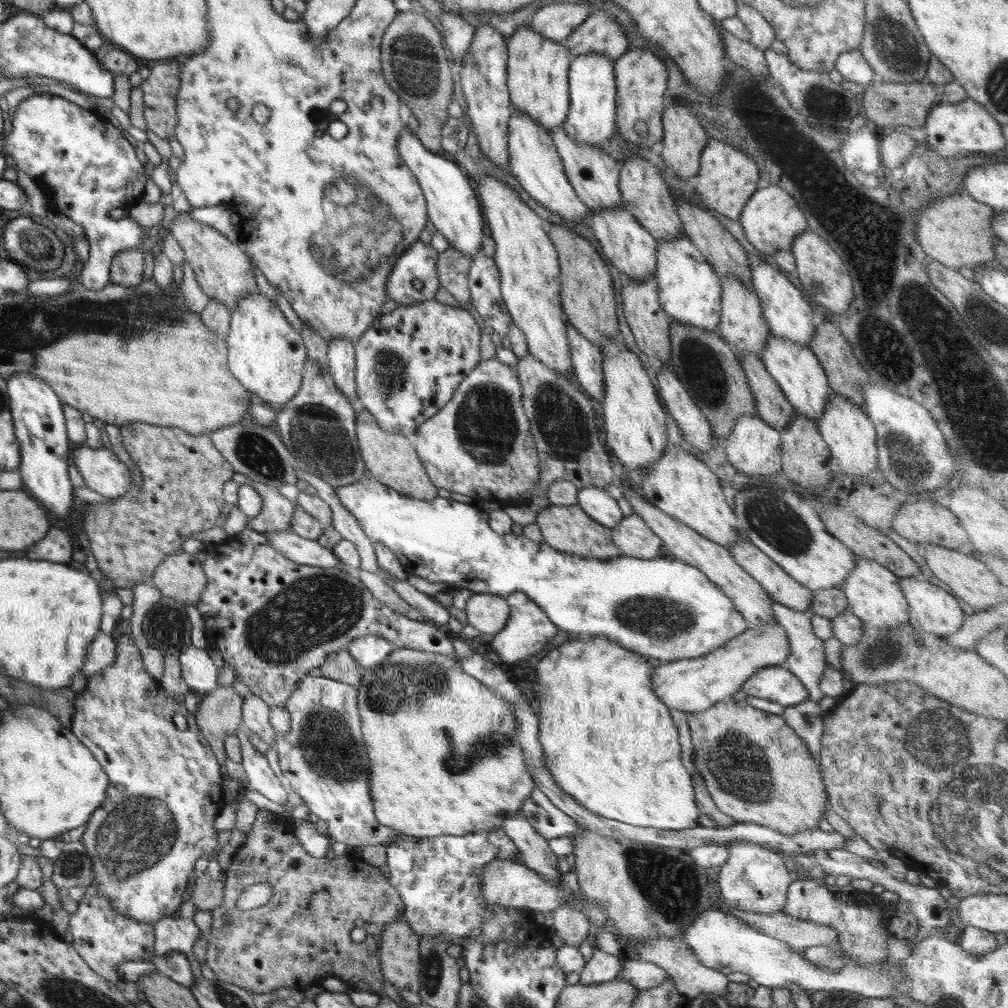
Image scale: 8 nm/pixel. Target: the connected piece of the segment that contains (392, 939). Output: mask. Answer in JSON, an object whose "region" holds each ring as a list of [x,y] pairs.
{"region":[[[403,917],[383,930],[379,948],[381,971],[397,990],[419,992],[420,939]]]}

